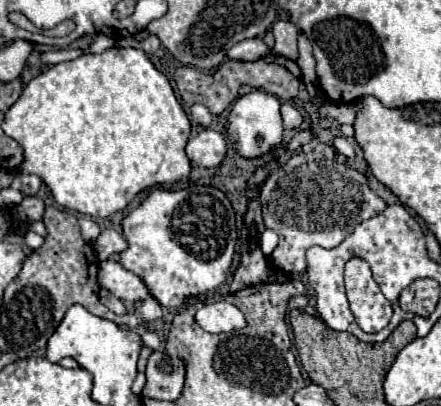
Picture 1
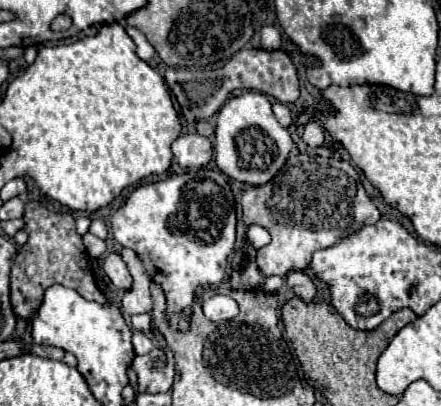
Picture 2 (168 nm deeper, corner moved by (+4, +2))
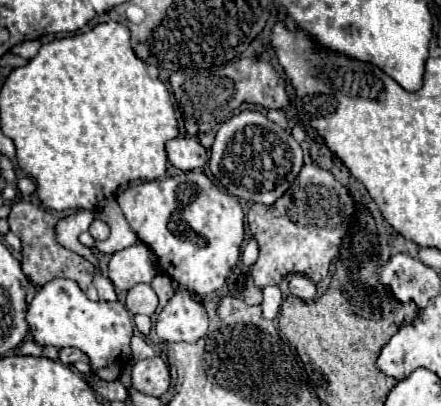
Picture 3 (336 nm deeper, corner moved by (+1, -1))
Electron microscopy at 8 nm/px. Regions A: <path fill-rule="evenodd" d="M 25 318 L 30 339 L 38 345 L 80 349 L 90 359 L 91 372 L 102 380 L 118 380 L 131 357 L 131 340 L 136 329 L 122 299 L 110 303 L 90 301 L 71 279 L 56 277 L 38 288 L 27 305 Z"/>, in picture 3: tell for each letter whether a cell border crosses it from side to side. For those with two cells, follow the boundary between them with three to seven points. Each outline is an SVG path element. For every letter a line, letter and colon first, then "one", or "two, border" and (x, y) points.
A: one

